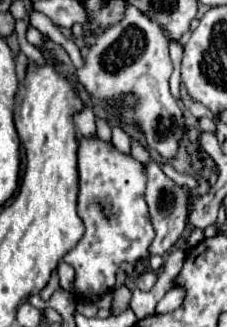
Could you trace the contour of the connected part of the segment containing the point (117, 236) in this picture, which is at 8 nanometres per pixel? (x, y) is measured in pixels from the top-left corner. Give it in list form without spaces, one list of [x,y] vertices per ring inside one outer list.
[[[78,134],[78,216],[84,222],[84,236],[82,240],[64,256],[64,262],[68,262],[76,276],[74,276],[74,298],[82,298],[84,302],[90,302],[96,296],[102,296],[106,292],[114,290],[116,284],[116,272],[122,262],[136,262],[138,258],[146,256],[146,248],[150,246],[150,240],[154,238],[152,222],[148,216],[148,206],[144,200],[146,190],[146,170],[144,164],[134,160],[130,154],[122,154],[114,148],[114,144],[104,142],[98,136],[82,136]]]

